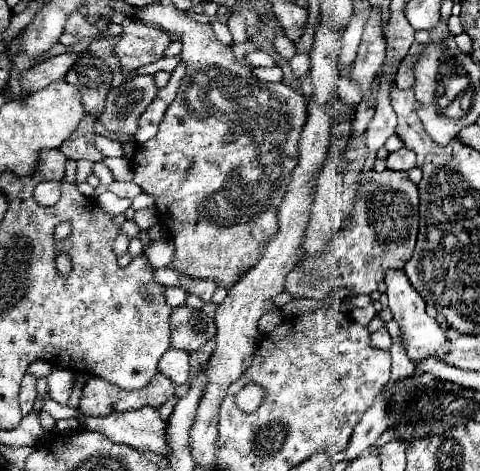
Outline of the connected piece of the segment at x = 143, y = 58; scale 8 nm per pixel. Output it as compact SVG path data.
M128 17L122 23L120 43L114 47L114 55L120 61L122 77L132 81L136 77L136 69L160 61L164 57L166 47L170 45L170 35L162 29L150 27L136 17Z

